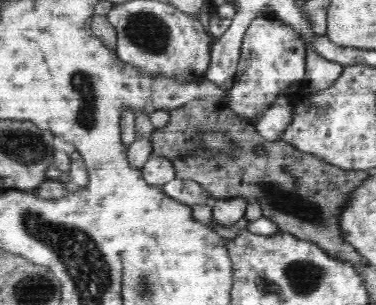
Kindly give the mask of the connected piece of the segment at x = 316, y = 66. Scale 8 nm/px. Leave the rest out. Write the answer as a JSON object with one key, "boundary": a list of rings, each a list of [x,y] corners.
{"boundary":[[[305,43],[306,85],[310,91],[324,90],[342,74],[342,69],[345,66],[338,62],[330,62],[312,48],[314,48],[312,43]]]}

